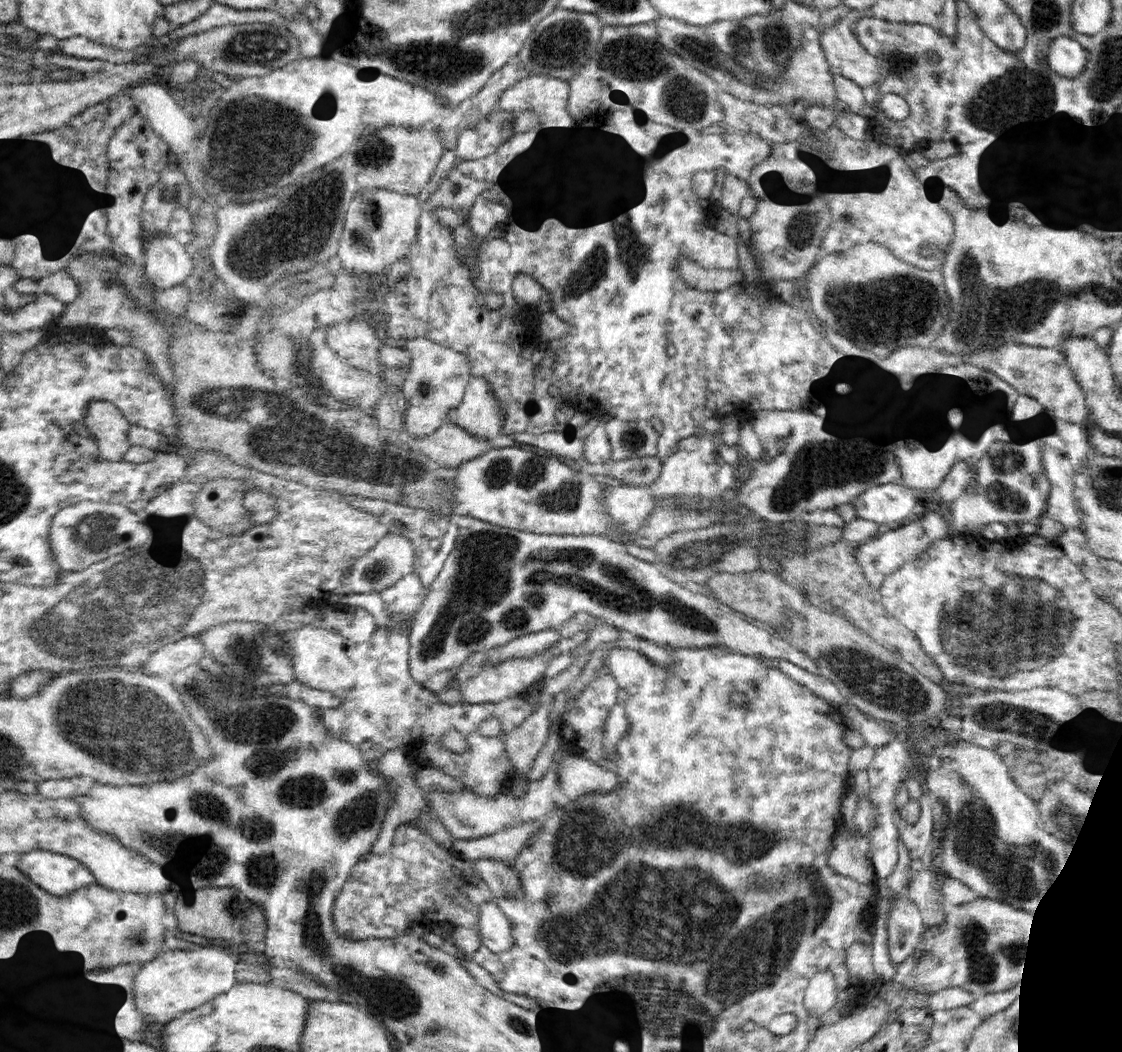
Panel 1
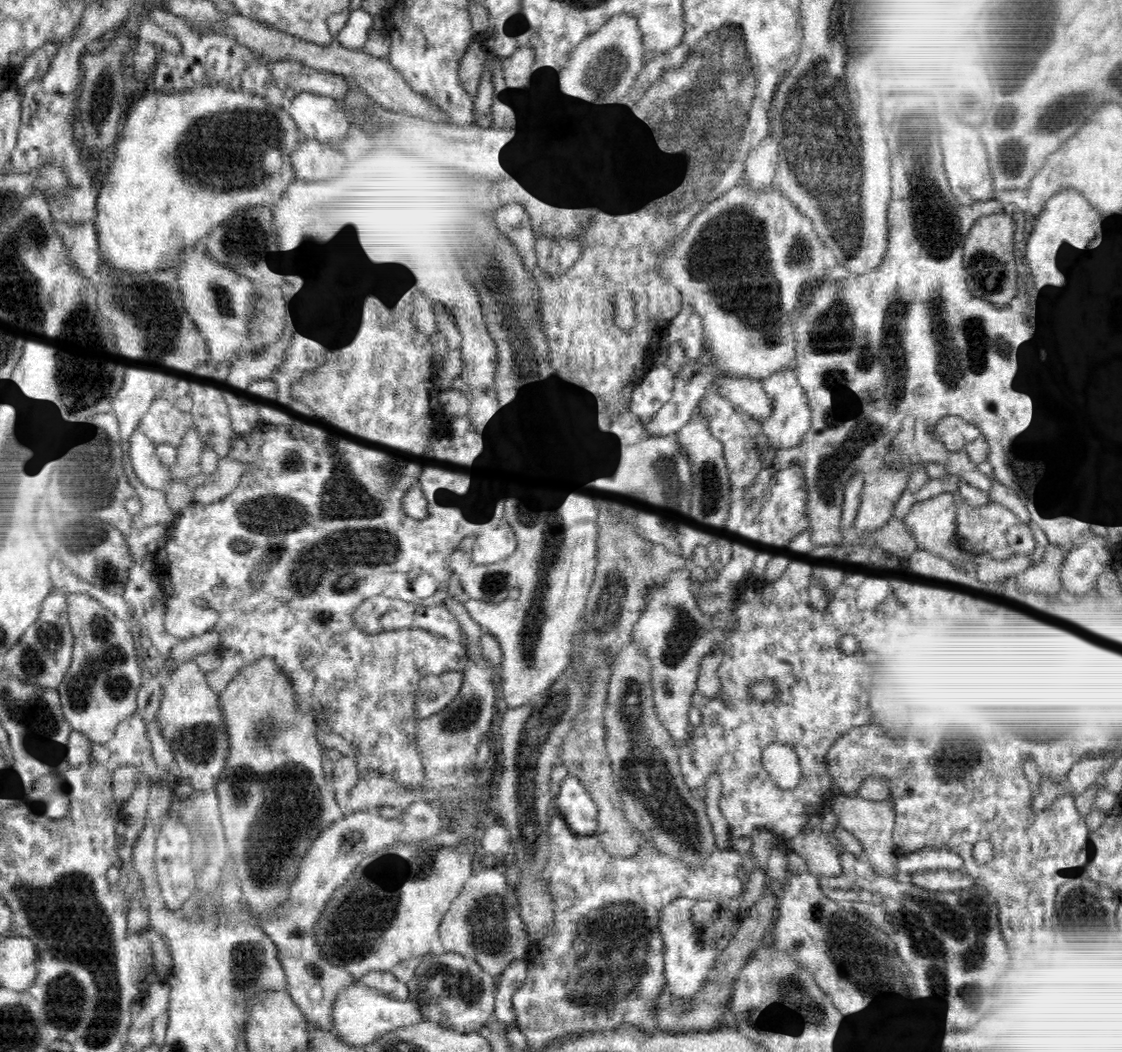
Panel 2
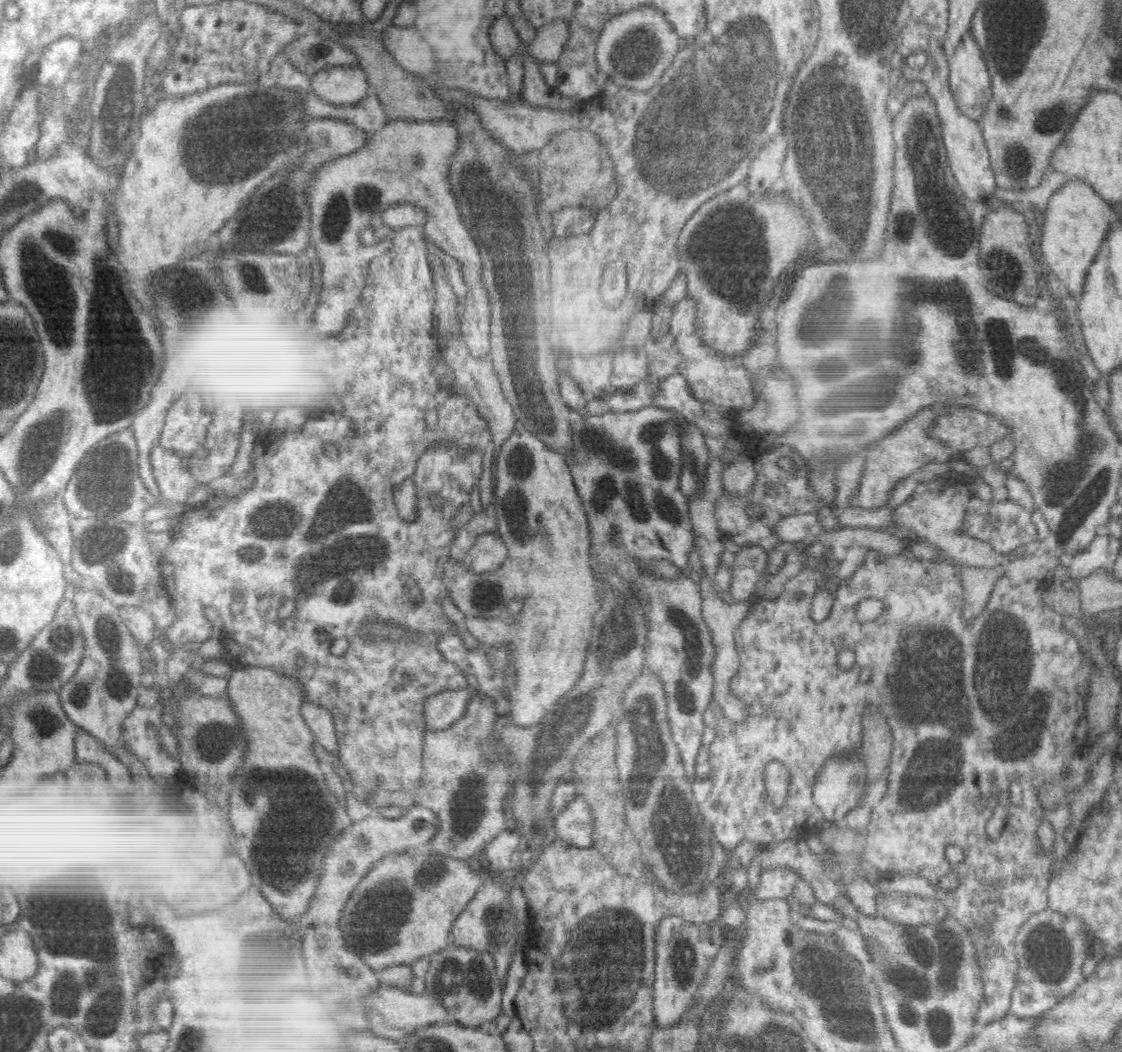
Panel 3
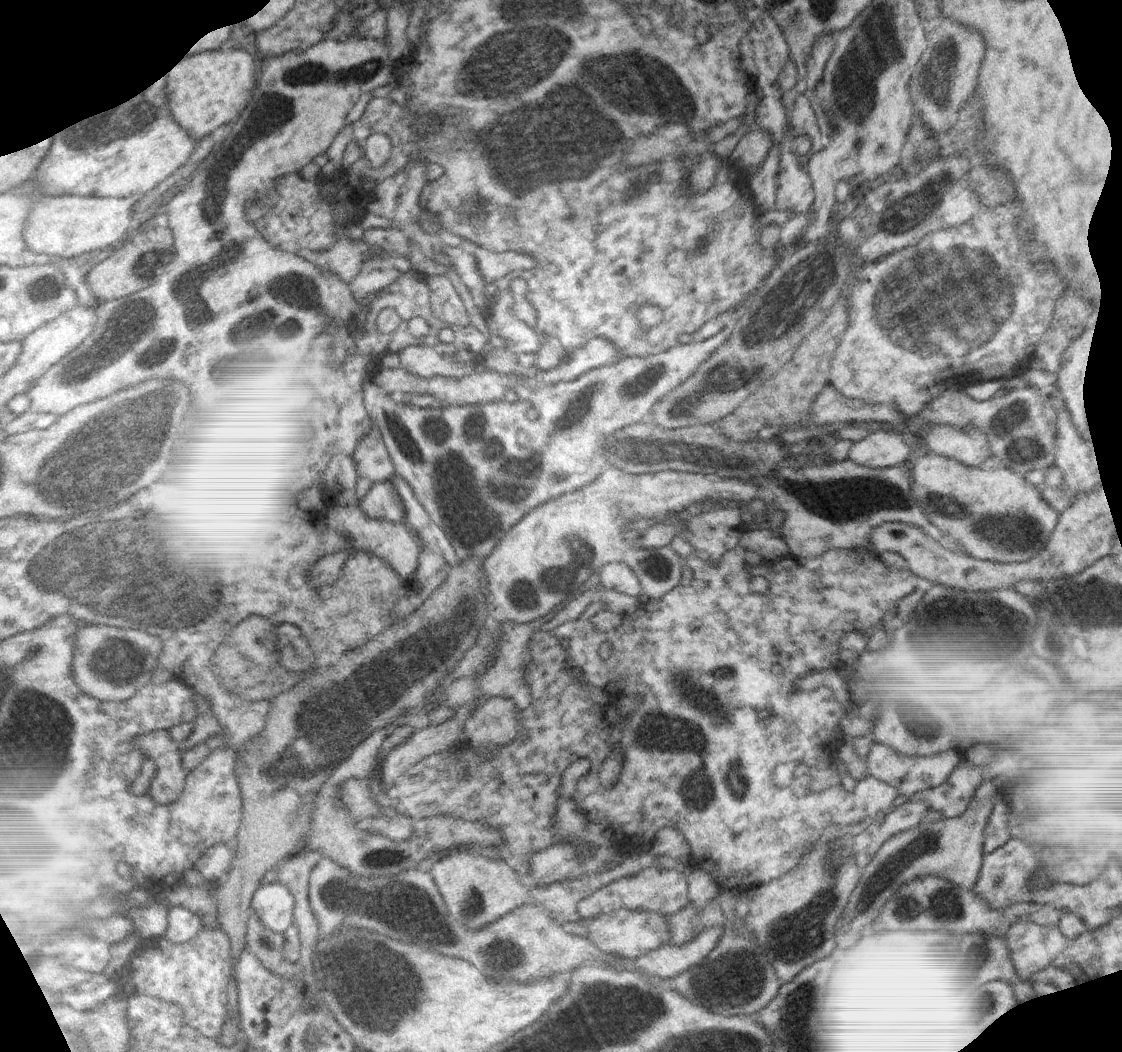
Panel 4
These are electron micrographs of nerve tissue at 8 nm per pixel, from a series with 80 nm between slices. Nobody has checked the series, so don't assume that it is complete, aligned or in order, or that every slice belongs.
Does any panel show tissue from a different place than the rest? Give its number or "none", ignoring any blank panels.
none

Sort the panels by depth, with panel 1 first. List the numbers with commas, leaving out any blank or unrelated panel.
1, 4, 3, 2

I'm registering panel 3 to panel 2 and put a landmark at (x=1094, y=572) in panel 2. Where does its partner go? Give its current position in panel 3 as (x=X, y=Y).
(x=1092, y=559)

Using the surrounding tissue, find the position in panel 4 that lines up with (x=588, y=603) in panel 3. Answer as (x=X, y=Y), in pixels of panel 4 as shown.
(x=605, y=481)

